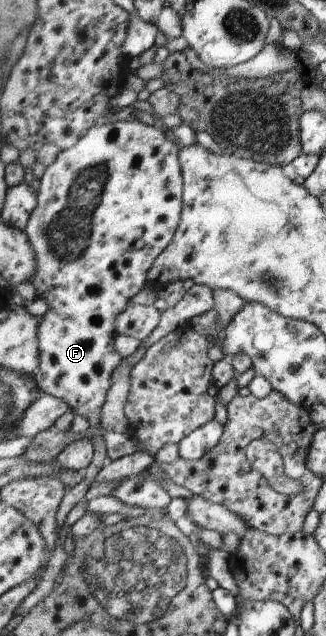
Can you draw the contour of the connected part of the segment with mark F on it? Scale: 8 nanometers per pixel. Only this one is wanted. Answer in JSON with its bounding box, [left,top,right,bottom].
[27,120,186,522]

